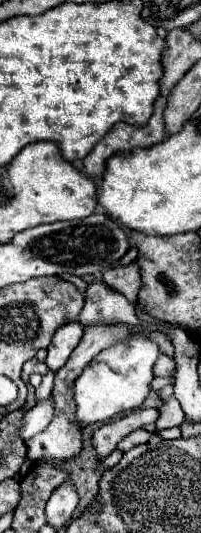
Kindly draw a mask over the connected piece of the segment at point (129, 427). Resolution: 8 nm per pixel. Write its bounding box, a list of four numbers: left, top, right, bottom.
[93,408,159,458]

